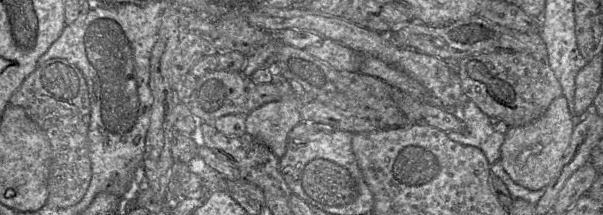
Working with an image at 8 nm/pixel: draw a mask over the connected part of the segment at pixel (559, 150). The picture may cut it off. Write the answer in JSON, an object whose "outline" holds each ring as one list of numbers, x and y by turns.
{"outline":[[561,95,550,103,538,119,526,125,509,127,504,134,499,158,509,177,529,190,546,189,554,179,570,144,575,119,566,97]]}

